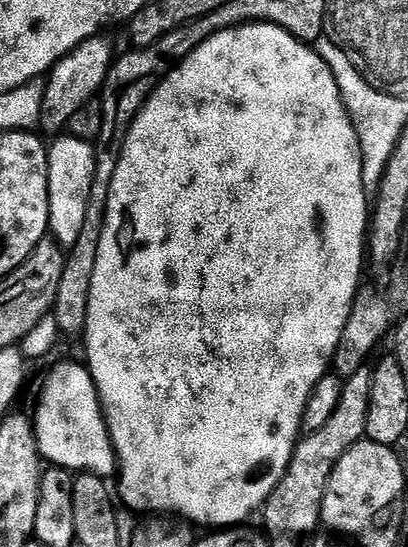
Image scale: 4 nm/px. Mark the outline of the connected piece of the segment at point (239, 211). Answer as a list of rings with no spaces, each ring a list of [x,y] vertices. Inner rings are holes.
[[[257,22],[232,26],[229,30],[217,32],[187,55],[178,64],[172,65],[164,74],[158,88],[149,96],[149,100],[139,109],[139,115],[129,128],[129,136],[123,145],[123,151],[117,164],[117,172],[113,172],[113,184],[109,188],[109,204],[105,212],[105,224],[101,232],[101,245],[97,248],[97,265],[93,267],[93,284],[89,284],[89,312],[87,313],[87,359],[85,365],[90,370],[95,387],[99,393],[99,402],[103,405],[103,417],[107,420],[107,430],[111,433],[111,443],[115,446],[117,459],[117,494],[122,505],[128,511],[147,510],[143,512],[174,512],[178,517],[192,523],[204,522],[211,528],[235,528],[251,513],[258,511],[267,497],[277,488],[281,476],[285,476],[291,453],[301,437],[303,413],[307,407],[309,396],[323,375],[328,373],[332,365],[335,349],[339,347],[341,336],[355,307],[355,299],[360,293],[359,277],[365,266],[365,247],[369,242],[369,188],[363,179],[363,153],[359,137],[355,131],[353,120],[343,103],[341,92],[337,88],[337,80],[333,72],[329,72],[329,64],[321,60],[318,52],[308,43],[299,41],[280,26],[270,26],[268,22]]]

